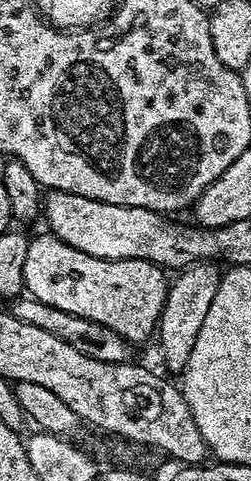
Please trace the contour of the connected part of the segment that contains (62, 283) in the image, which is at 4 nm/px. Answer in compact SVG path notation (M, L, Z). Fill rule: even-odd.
M49 231L30 237L28 259L24 259L25 292L48 307L100 323L128 343L155 336L166 302L168 277L163 266L150 261L101 261L76 251Z

